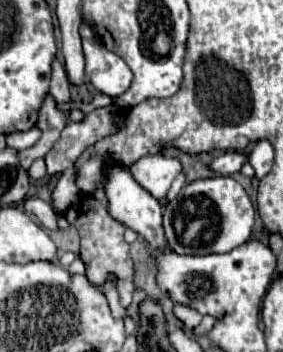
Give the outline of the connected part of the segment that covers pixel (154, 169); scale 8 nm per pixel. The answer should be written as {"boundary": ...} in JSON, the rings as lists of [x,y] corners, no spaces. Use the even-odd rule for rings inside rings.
{"boundary":[[[164,154],[146,156],[144,160],[138,160],[130,168],[130,174],[146,192],[150,192],[156,200],[160,200],[166,196],[174,178],[180,174],[180,162]]]}

